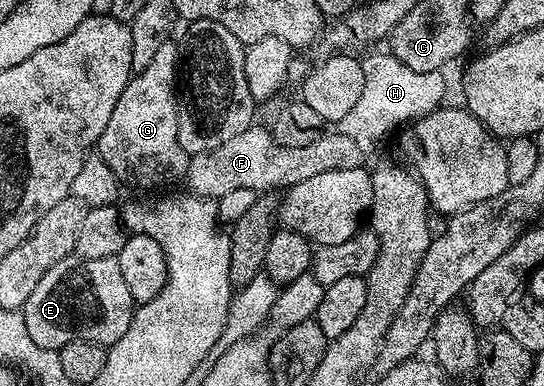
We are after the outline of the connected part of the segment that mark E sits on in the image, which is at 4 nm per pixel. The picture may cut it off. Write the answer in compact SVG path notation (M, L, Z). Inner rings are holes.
M77 255L67 260L56 262L40 283L36 290L28 297L28 302L20 309L24 322L28 326L28 334L32 334L32 342L36 346L45 348L48 352L57 352L58 349L68 346L68 342L96 342L97 344L111 345L117 342L128 330L128 322L132 322L136 305L128 285L120 275L120 262L116 258L88 258L83 260Z

